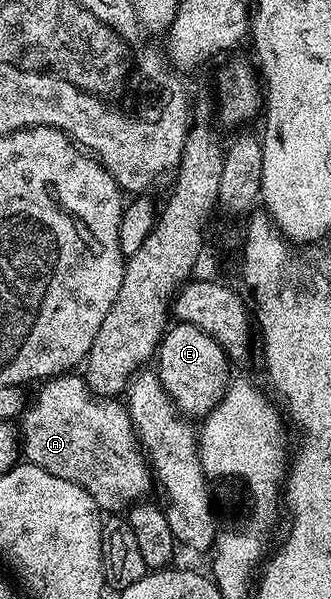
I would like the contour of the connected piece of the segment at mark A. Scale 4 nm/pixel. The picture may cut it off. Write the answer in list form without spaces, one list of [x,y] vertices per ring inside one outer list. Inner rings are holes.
[[[66,371],[50,377],[40,386],[37,401],[30,400],[19,417],[19,445],[28,464],[43,467],[59,479],[67,479],[83,487],[95,499],[102,511],[125,511],[129,506],[150,496],[149,488],[154,488],[155,478],[149,468],[145,450],[137,440],[129,410],[120,400],[94,395],[84,376]]]

